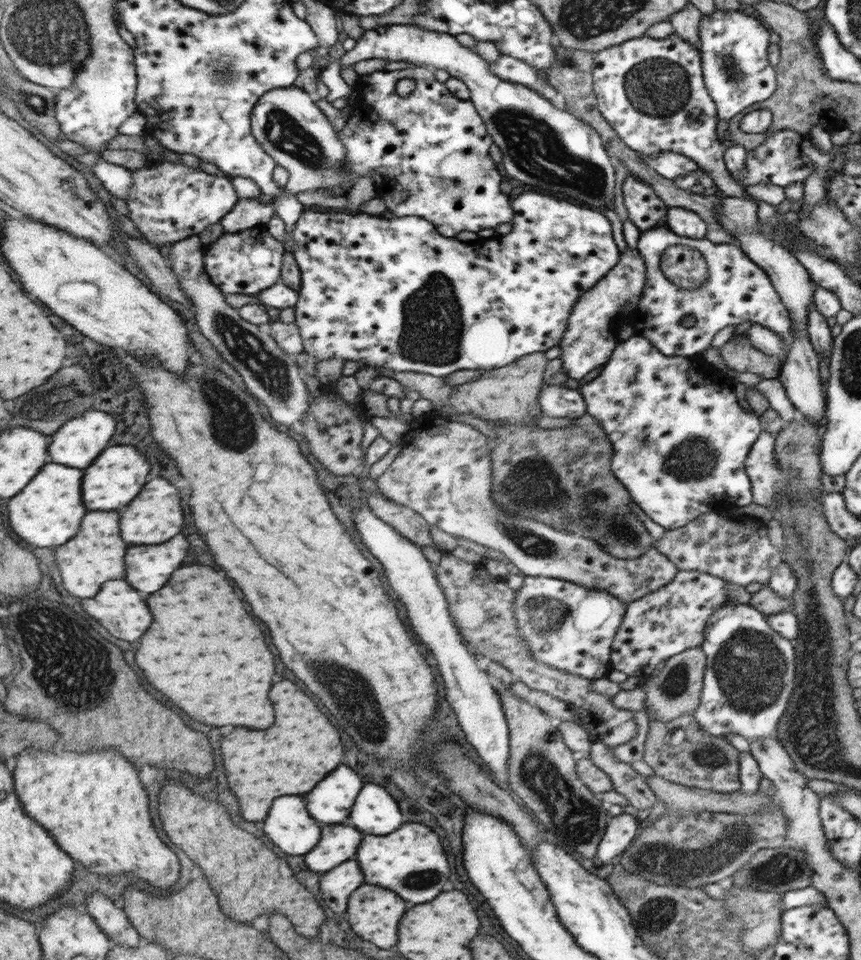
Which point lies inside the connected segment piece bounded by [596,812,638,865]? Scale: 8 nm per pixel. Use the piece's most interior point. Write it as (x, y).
(620, 831)

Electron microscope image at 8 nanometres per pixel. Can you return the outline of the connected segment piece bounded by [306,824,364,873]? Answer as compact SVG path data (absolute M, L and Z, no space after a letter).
M344 824L324 826L324 830L326 832L324 832L322 844L316 850L312 850L312 854L306 856L306 861L312 870L328 873L342 866L344 862L348 862L356 854L364 834Z

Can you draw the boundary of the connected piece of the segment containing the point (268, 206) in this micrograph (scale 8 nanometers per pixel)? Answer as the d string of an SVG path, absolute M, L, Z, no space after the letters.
M263 194L261 198L242 198L235 210L227 218L222 219L225 233L245 231L261 224L268 224L278 215L278 208L274 202L278 198L269 198Z

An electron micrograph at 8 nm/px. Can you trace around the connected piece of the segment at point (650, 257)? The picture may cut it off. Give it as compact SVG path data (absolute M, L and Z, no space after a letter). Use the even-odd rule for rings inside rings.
M656 226L640 234L637 250L647 266L647 286L644 287L638 306L634 308L636 317L635 330L640 336L647 337L664 356L694 356L702 353L704 342L710 336L726 326L735 326L742 322L756 322L780 335L784 340L782 353L773 361L781 366L788 359L790 346L794 342L792 333L792 319L788 315L788 308L780 299L779 292L772 284L768 272L757 265L750 257L744 256L740 250L742 246L734 244L714 244L706 237L694 239L680 236L670 228ZM670 246L686 246L701 253L708 264L708 277L696 289L682 289L672 283L662 269L660 260ZM692 315L696 322L694 326L686 328L682 321Z

